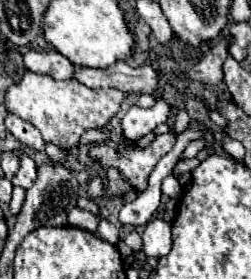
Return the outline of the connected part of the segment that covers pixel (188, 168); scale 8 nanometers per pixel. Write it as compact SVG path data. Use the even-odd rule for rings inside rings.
M196 157L192 159L184 159L176 164L173 175L178 177L184 173L191 173L199 164L200 161Z

